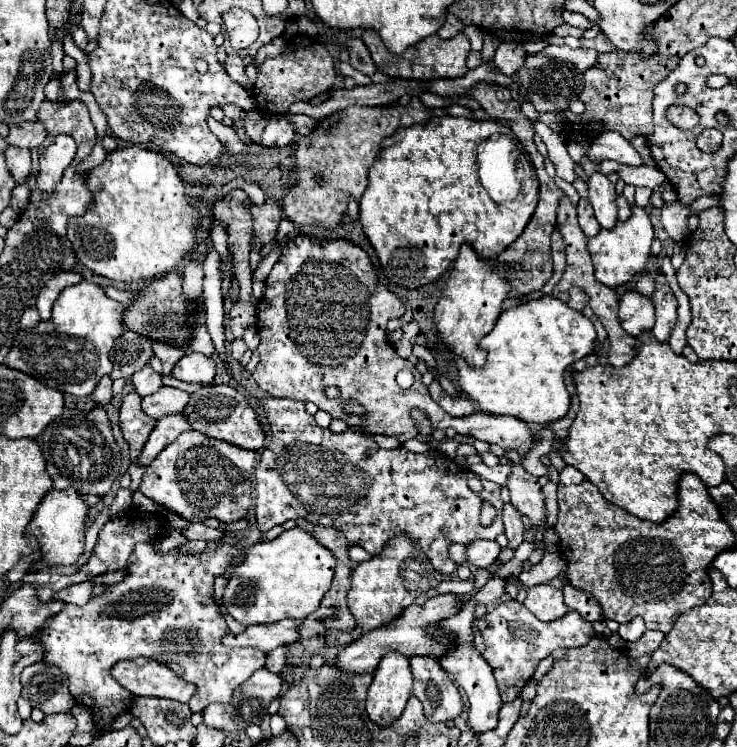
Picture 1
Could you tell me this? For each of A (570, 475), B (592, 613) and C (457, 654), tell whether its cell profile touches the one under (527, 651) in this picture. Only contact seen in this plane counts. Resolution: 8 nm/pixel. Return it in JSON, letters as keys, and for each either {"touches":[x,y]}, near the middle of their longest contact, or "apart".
{"A":"apart","B":{"touches":[580,615]},"C":{"touches":[494,677]}}

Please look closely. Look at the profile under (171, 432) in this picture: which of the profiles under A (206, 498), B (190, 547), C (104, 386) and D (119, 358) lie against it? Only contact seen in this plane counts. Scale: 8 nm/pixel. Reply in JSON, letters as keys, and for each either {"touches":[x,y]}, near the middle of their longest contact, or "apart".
{"A":{"touches":[166,446]},"B":"apart","C":"apart","D":"apart"}

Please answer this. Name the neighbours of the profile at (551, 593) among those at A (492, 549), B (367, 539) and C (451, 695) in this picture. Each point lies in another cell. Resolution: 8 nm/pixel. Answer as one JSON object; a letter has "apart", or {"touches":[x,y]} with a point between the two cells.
{"A":"apart","B":"apart","C":"apart"}

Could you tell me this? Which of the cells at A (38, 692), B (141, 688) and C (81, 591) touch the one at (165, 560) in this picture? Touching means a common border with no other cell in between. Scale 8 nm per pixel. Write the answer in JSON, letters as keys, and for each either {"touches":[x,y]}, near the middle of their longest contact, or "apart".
{"A":{"touches":[64,675]},"B":{"touches":[157,662]},"C":{"touches":[79,605]}}

